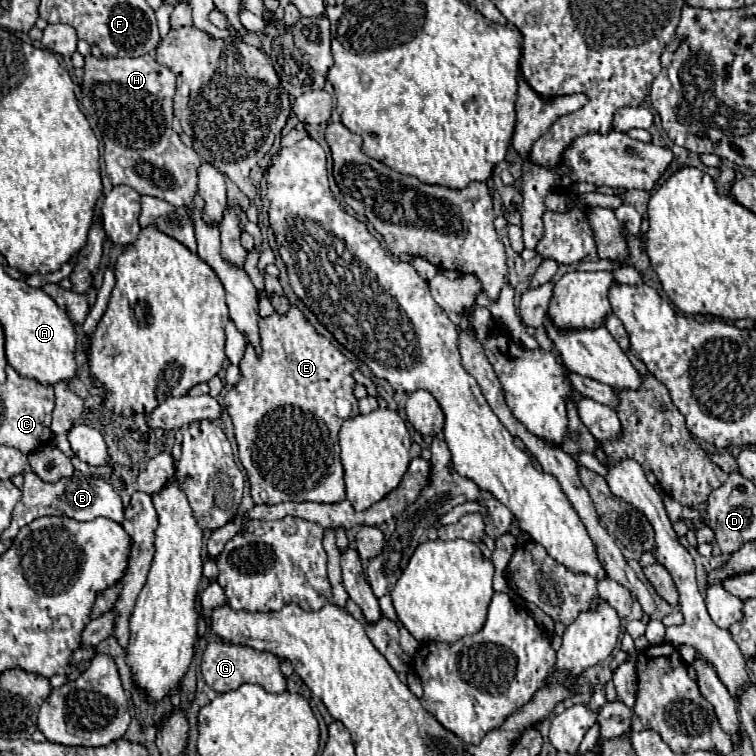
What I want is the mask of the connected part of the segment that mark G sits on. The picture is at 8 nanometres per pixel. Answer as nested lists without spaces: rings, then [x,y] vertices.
[[[210,642],[204,651],[202,658],[202,676],[210,688],[216,692],[228,692],[236,690],[242,684],[258,684],[268,692],[284,692],[286,690],[286,678],[280,672],[280,660],[266,652],[256,652],[246,646],[234,646],[226,642]]]

